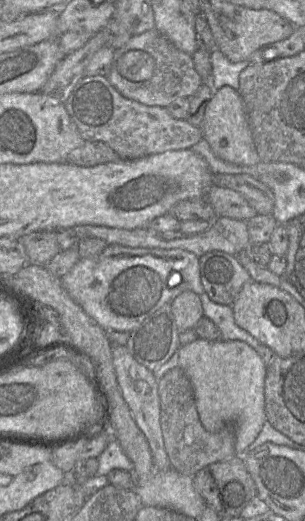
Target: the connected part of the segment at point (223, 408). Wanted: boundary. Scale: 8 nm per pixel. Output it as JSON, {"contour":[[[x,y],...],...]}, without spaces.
{"contour":[[[198,338],[178,349],[178,366],[191,382],[199,419],[209,432],[217,432],[232,426],[235,432],[235,456],[243,456],[258,437],[266,421],[265,415],[265,378],[267,366],[260,355],[247,343],[239,340],[206,341]]]}

